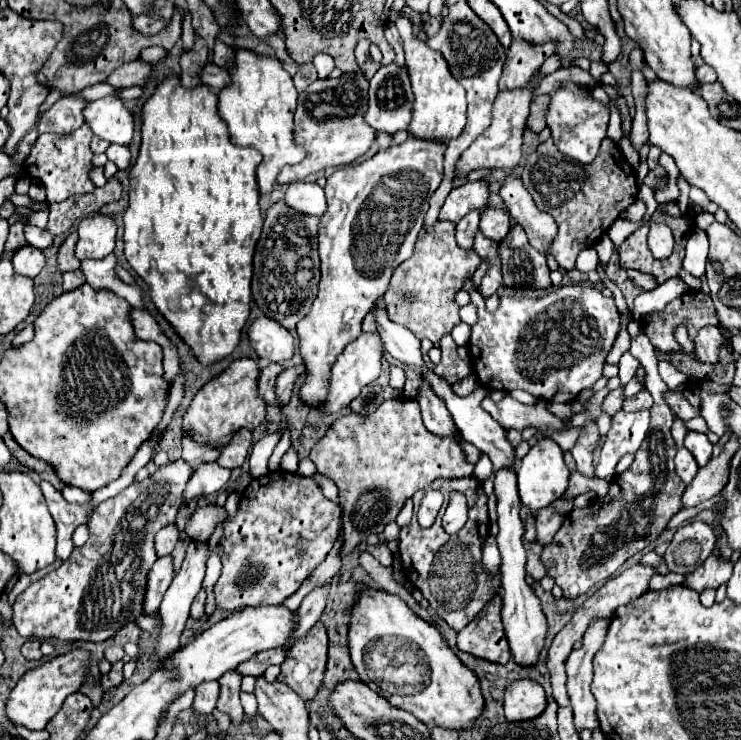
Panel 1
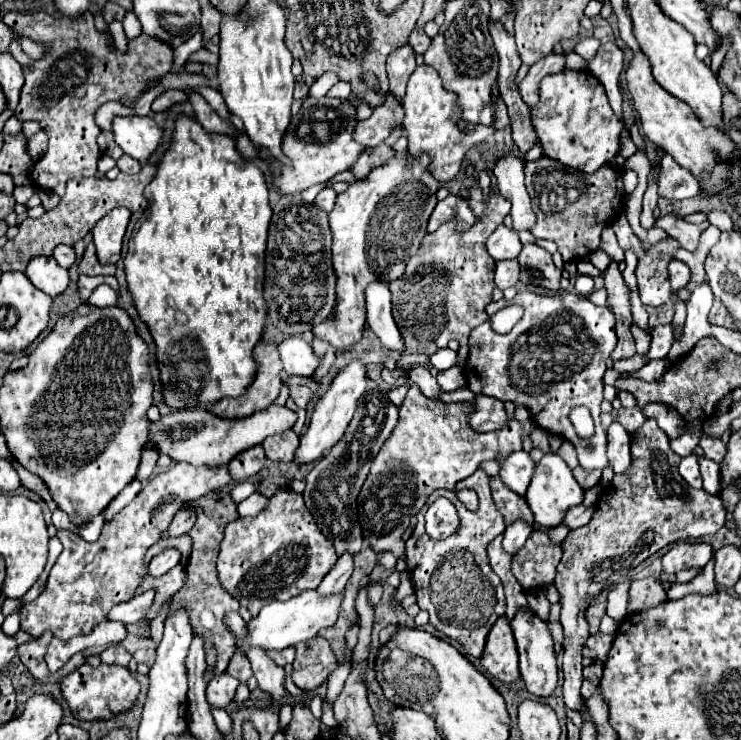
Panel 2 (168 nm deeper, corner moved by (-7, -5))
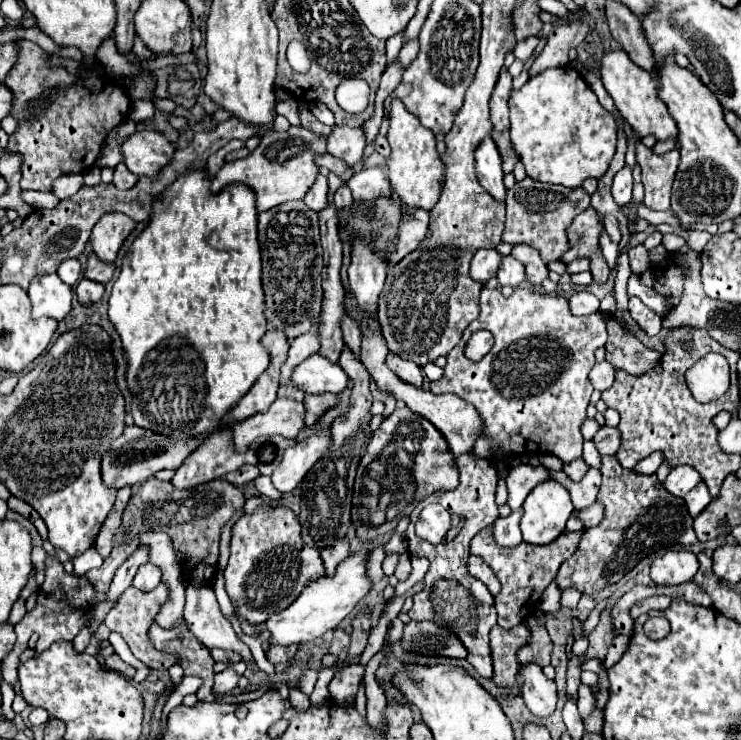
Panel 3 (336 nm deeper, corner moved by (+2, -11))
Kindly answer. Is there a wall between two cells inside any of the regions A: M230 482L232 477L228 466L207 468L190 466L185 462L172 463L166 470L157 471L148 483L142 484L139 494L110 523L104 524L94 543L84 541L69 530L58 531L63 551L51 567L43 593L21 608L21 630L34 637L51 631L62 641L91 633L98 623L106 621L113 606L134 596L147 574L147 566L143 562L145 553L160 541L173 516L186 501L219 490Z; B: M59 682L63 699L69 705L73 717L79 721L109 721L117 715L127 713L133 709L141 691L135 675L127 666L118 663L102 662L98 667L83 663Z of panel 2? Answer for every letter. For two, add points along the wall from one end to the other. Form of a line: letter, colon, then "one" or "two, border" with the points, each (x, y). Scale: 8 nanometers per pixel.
A: one
B: one

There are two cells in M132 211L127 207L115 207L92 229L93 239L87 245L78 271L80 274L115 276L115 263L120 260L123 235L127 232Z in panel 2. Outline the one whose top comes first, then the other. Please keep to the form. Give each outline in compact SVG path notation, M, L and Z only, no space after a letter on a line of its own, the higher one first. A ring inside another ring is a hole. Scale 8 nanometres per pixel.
M115 207L92 229L97 258L103 265L120 260L123 235L127 232L132 211L127 207Z
M91 242L87 245L85 254L83 255L82 258L83 259L81 259L78 266L78 271L80 272L80 274L90 275L90 276L116 275L115 264L103 265L101 262L99 262L94 242Z

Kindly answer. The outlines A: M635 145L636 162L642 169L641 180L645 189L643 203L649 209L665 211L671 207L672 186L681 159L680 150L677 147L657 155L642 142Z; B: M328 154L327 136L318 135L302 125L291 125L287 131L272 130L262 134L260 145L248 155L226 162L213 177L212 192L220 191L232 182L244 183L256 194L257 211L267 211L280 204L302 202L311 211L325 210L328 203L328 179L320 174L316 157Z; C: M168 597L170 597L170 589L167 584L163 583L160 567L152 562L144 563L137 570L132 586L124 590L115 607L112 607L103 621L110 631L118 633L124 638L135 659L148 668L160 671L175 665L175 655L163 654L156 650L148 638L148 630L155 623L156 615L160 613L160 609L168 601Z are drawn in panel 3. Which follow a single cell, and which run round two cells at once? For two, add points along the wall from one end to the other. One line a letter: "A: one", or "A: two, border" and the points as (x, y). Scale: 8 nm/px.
A: one
B: two, border (321, 174), (305, 192), (301, 201)
C: two, border (162, 582), (147, 591), (132, 586)

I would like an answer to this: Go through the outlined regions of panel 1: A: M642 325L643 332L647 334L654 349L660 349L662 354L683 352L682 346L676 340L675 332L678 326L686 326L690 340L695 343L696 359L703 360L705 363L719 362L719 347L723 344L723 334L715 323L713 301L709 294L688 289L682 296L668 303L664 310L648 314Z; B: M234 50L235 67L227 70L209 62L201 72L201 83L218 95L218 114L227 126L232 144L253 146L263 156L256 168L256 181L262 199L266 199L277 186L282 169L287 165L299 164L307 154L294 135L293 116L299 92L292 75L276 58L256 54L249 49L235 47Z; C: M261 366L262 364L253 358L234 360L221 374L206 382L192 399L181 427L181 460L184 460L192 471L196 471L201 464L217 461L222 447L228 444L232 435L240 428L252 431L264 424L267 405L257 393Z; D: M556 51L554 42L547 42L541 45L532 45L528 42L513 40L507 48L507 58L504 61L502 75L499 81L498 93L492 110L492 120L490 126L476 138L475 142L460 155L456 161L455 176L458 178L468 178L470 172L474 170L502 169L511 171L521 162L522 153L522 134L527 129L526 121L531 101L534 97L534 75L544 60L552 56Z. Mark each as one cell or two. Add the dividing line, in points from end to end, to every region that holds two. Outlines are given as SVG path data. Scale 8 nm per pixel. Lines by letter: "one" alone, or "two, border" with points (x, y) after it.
A: two, border (715, 323), (705, 325), (696, 334), (695, 342)
B: two, border (229, 70), (231, 83), (224, 87), (218, 95)
C: two, border (183, 435), (187, 434), (197, 443), (209, 444), (214, 448), (220, 449)
D: two, border (531, 79), (520, 88), (498, 91)

